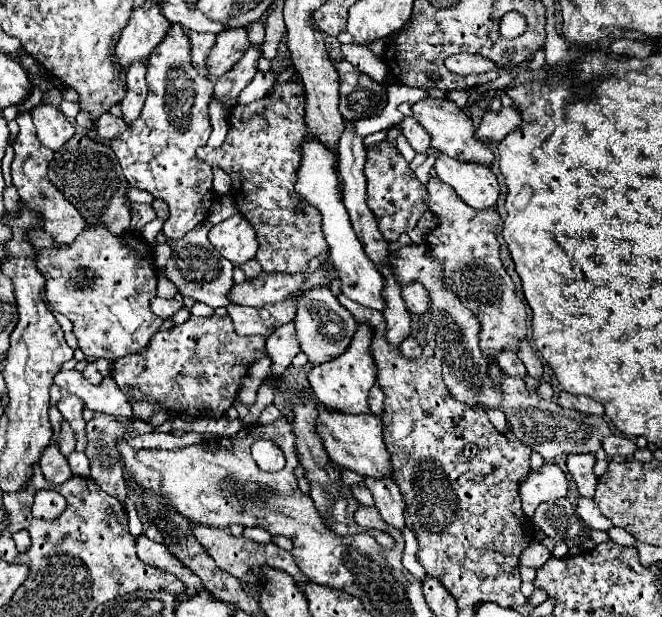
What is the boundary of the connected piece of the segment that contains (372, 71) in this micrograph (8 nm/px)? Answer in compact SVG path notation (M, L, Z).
M345 44L345 46L341 46L341 50L343 50L343 56L347 58L347 62L351 62L359 72L367 74L371 80L375 80L379 84L387 82L387 78L389 78L387 64L379 56L375 56L367 46Z

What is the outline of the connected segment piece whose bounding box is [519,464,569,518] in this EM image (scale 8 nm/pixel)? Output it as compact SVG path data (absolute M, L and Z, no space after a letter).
M543 464L539 472L533 472L529 480L521 486L522 509L529 518L541 502L557 500L567 494L567 478L557 464Z

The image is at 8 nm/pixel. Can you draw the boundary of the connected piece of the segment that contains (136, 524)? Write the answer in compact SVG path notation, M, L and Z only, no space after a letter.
M131 500L125 502L125 512L127 512L127 518L129 518L129 534L133 538L139 538L143 534L143 528L141 528L141 520L137 516L137 510L135 510L135 504Z

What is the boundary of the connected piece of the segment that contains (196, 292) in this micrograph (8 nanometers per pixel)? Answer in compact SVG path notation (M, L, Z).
M205 220L205 224L199 224L199 228L193 228L191 232L187 232L187 236L179 238L175 242L169 262L165 264L165 274L177 286L177 292L183 298L191 298L211 308L219 308L227 306L227 292L233 286L233 264L219 252L215 252L215 248L211 248L211 242L207 240L209 230L211 224Z

